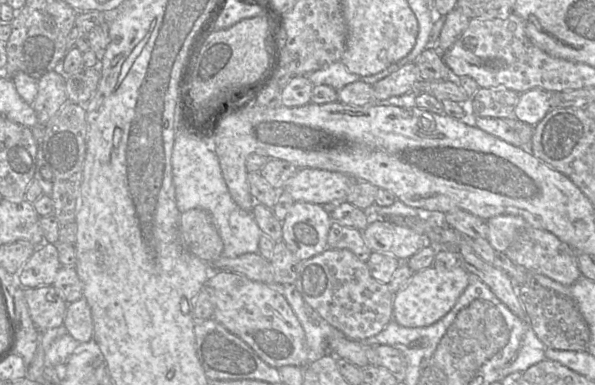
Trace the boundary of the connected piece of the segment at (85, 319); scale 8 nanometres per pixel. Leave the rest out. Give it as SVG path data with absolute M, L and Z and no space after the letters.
M83 297L67 305L63 326L65 331L80 344L93 339L91 310Z

